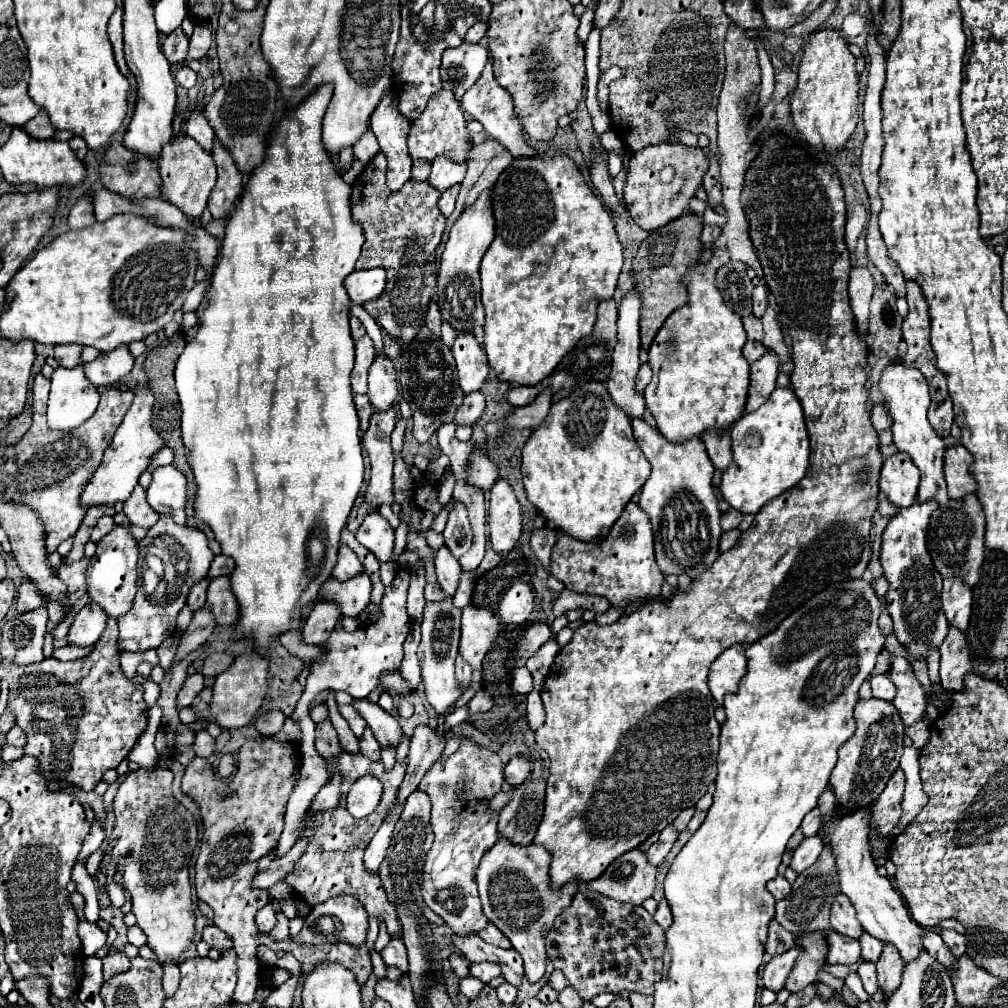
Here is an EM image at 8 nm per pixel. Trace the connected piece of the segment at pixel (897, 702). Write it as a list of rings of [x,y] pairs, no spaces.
[[[895,657],[889,677],[897,687],[893,705],[899,711],[903,725],[909,727],[909,725],[921,721],[921,717],[925,715],[925,693],[911,671],[911,665],[907,661]]]

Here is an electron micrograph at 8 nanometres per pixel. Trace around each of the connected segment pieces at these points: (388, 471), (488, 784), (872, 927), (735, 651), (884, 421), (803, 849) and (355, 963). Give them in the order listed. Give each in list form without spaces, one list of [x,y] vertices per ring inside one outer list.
[[[395,409],[375,411],[371,425],[363,435],[361,443],[371,459],[371,481],[365,493],[367,503],[377,509],[383,503],[393,503],[393,453],[391,453],[391,431],[395,429]]]
[[[467,737],[453,755],[433,763],[419,783],[419,789],[423,789],[431,799],[431,829],[435,835],[433,847],[427,851],[423,865],[421,893],[425,895],[423,899],[427,907],[457,935],[477,933],[489,923],[481,911],[475,871],[483,853],[499,839],[499,813],[491,811],[489,803],[501,791],[501,771],[503,763],[499,753]]]
[[[861,809],[851,815],[837,815],[835,828],[824,828],[824,832],[837,857],[841,891],[853,903],[857,911],[857,919],[863,925],[863,929],[875,939],[879,939],[881,943],[891,943],[893,947],[897,947],[903,965],[915,961],[923,951],[923,941],[921,941],[923,929],[913,921],[905,901],[891,887],[891,881],[877,873],[877,867],[869,853],[869,809]]]
[[[731,645],[715,659],[709,671],[709,689],[719,705],[723,703],[725,693],[735,691],[745,671],[747,671],[747,657],[743,645]]]
[[[883,403],[873,405],[871,423],[873,423],[873,427],[877,429],[877,433],[881,433],[881,431],[885,431],[885,429],[891,429],[891,415],[889,415],[889,411],[887,411],[887,407],[885,407]]]
[[[819,835],[815,837],[807,837],[801,841],[801,845],[795,849],[793,853],[793,859],[791,859],[791,869],[795,873],[803,873],[809,865],[813,865],[819,857],[819,853],[823,851],[823,841]]]
[[[337,941],[337,943],[331,947],[327,959],[337,961],[337,963],[343,963],[349,971],[353,971],[359,985],[363,985],[363,983],[367,981],[367,977],[371,975],[371,971],[373,971],[367,945],[353,947],[353,945],[347,945],[347,943],[343,943],[343,941]]]

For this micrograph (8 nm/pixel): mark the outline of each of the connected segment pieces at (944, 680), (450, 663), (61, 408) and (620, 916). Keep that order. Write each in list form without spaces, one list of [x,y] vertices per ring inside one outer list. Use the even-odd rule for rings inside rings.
[[[949,627],[947,639],[941,647],[941,685],[945,691],[959,693],[965,691],[963,679],[973,673],[971,651],[967,647],[967,639],[961,631]]]
[[[447,597],[441,603],[425,605],[425,619],[421,625],[423,637],[421,637],[417,655],[421,661],[421,675],[423,675],[427,701],[437,713],[447,713],[447,709],[451,709],[463,693],[459,681],[455,679],[455,657],[457,657],[457,647],[461,637],[459,629],[461,629],[461,609],[453,605],[451,597]]]
[[[83,363],[73,369],[55,369],[47,407],[47,421],[51,429],[71,431],[79,427],[95,413],[97,405],[99,391],[85,377]]]
[[[581,889],[575,895],[573,903],[559,915],[559,919],[555,919],[553,929],[547,933],[549,959],[555,963],[555,967],[559,967],[565,973],[569,985],[575,991],[579,991],[583,1001],[591,1001],[595,995],[605,991],[619,993],[623,989],[653,995],[655,983],[661,979],[663,949],[665,949],[665,931],[659,927],[653,915],[649,915],[641,905],[619,903],[589,889]]]

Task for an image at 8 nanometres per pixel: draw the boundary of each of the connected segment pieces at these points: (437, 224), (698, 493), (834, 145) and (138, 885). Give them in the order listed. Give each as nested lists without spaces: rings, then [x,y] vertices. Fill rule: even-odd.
[[[377,153],[363,169],[363,173],[357,177],[353,183],[353,219],[361,223],[365,231],[365,245],[361,251],[361,257],[357,261],[357,269],[373,269],[373,267],[383,267],[387,271],[387,291],[383,295],[367,305],[365,311],[383,327],[389,335],[397,337],[401,343],[401,349],[407,347],[407,343],[415,337],[415,331],[425,323],[425,313],[427,305],[435,293],[437,287],[437,265],[435,265],[435,249],[441,243],[441,235],[445,231],[445,217],[437,209],[437,199],[439,191],[427,183],[427,181],[413,181],[409,179],[399,191],[391,191],[385,185],[385,155]]]
[[[643,419],[631,421],[635,439],[651,463],[651,475],[641,489],[639,507],[643,507],[643,511],[651,517],[657,565],[665,575],[687,573],[695,579],[719,557],[719,537],[723,531],[719,527],[721,513],[711,489],[715,467],[711,465],[701,437],[671,443]]]
[[[819,29],[805,45],[799,63],[797,89],[791,95],[791,115],[801,137],[817,149],[839,149],[847,143],[857,125],[859,75],[849,41],[835,29]]]
[[[139,769],[127,775],[113,803],[113,813],[115,813],[113,833],[117,833],[117,841],[111,851],[111,857],[117,861],[117,867],[123,873],[123,887],[131,893],[137,927],[141,927],[143,933],[147,935],[149,939],[147,945],[157,953],[159,963],[167,961],[169,957],[177,959],[191,945],[193,931],[195,931],[195,913],[193,913],[191,883],[189,883],[189,861],[197,845],[197,821],[173,797],[171,783],[173,783],[173,773],[169,769],[151,769],[151,771]]]

